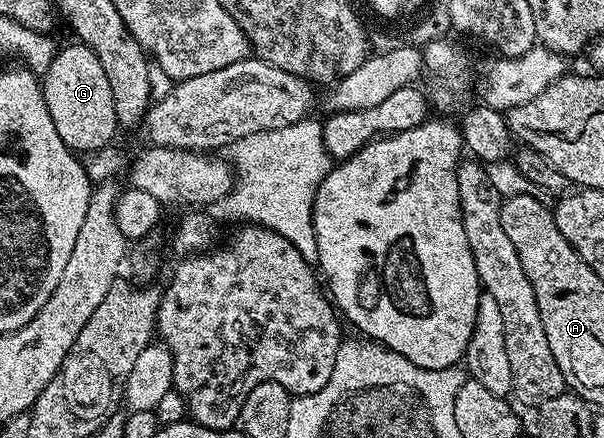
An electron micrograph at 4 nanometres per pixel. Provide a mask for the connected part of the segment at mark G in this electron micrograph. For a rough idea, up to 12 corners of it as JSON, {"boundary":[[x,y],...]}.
{"boundary":[[71,41],[40,79],[75,153],[120,131],[100,57]]}

